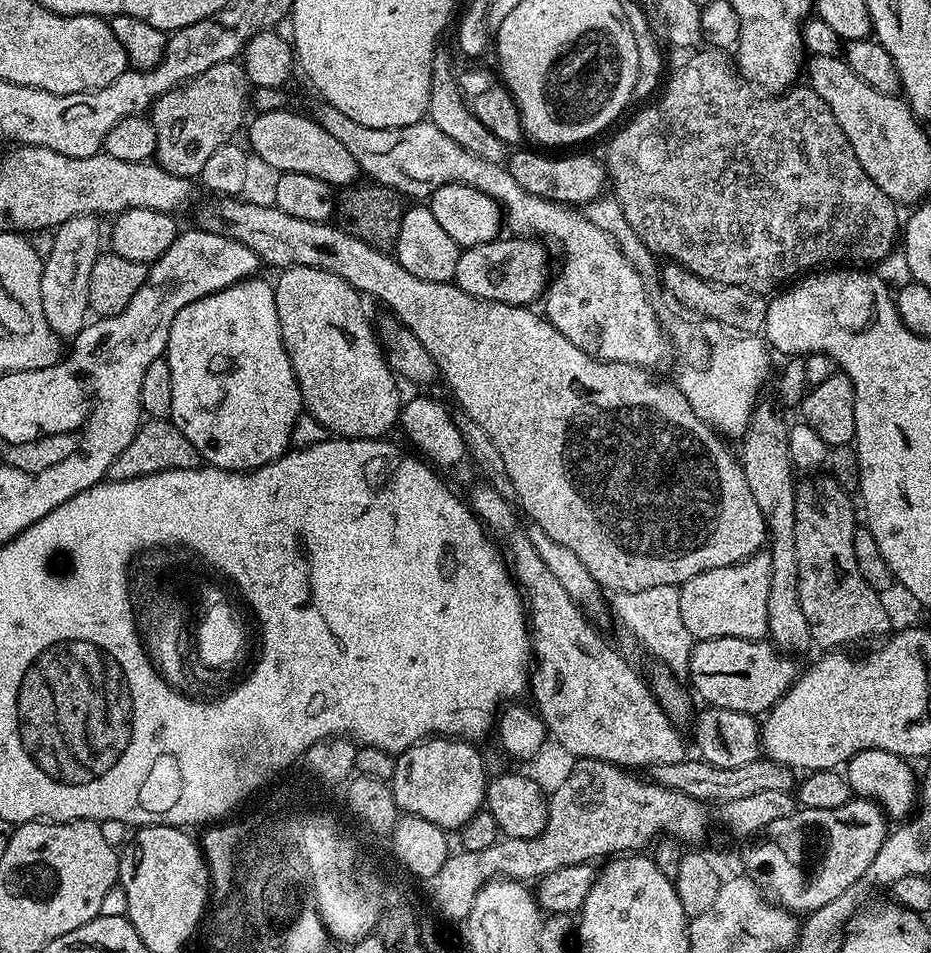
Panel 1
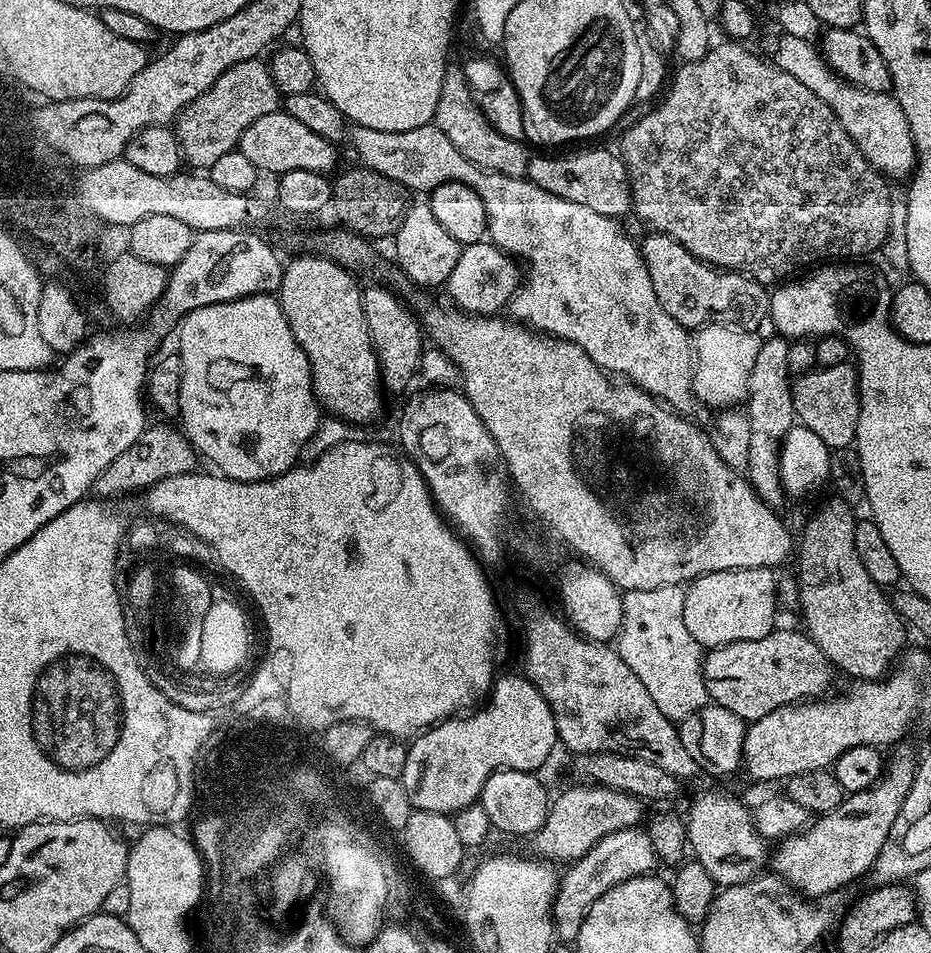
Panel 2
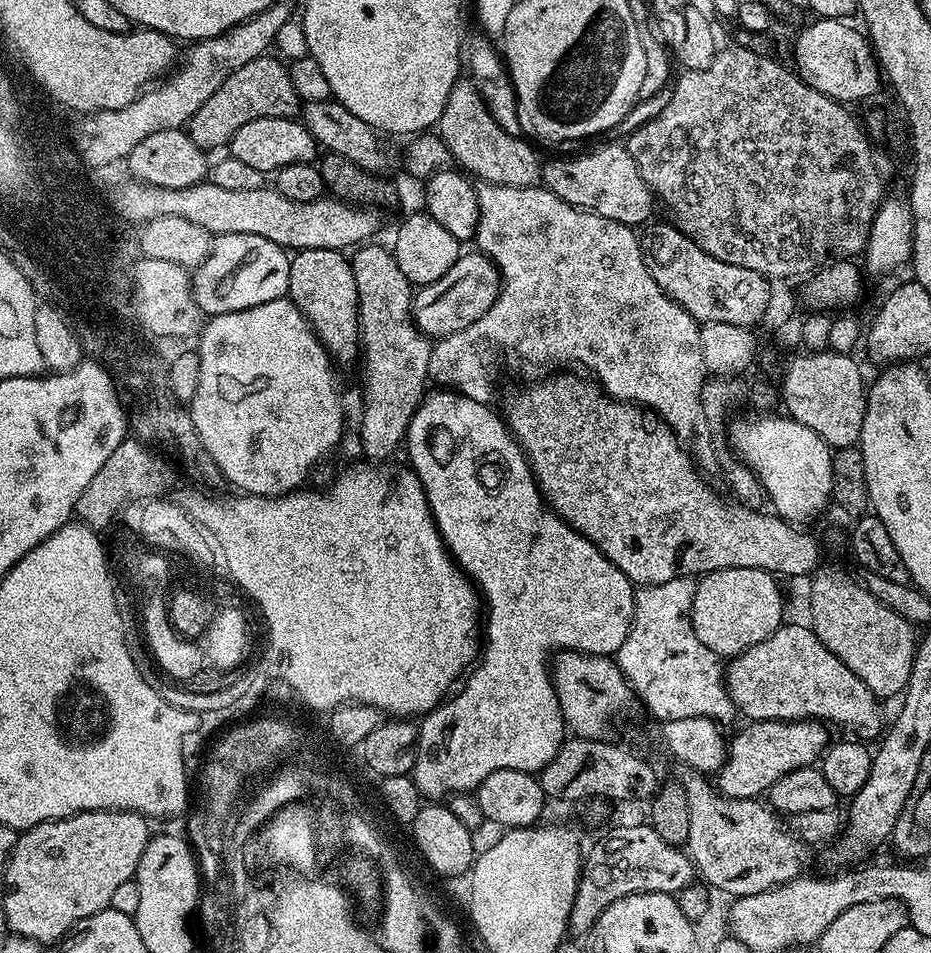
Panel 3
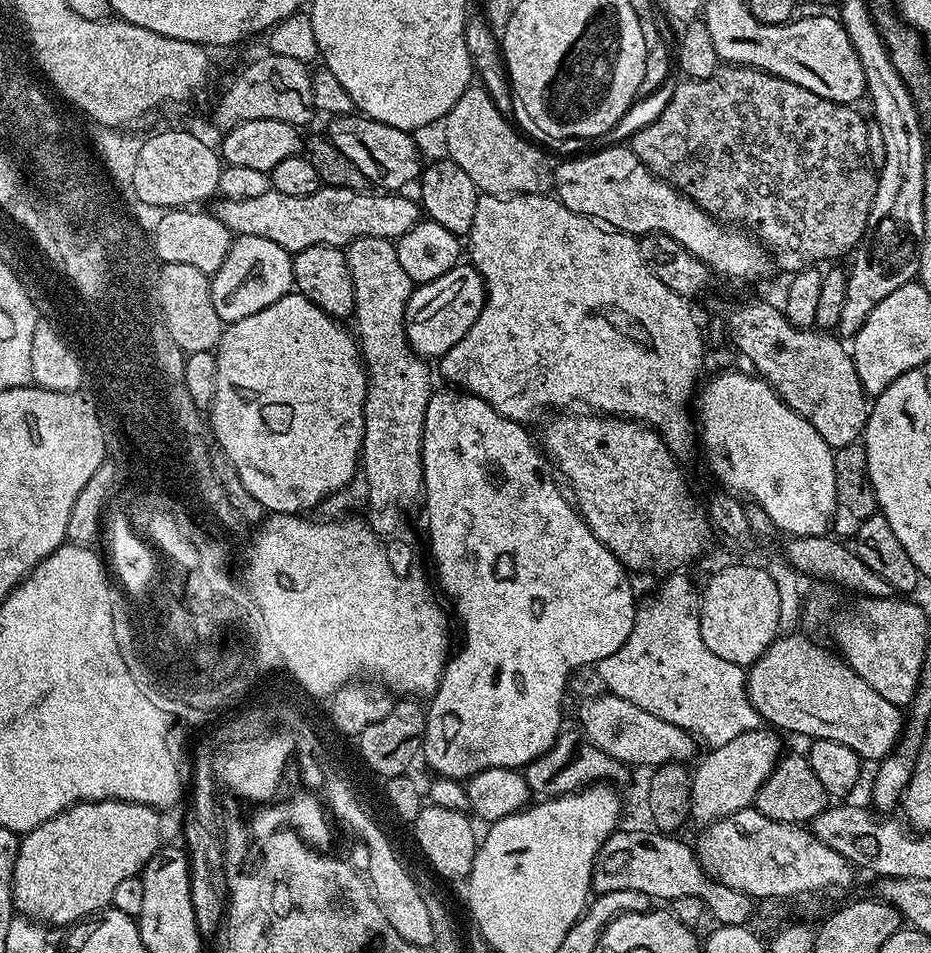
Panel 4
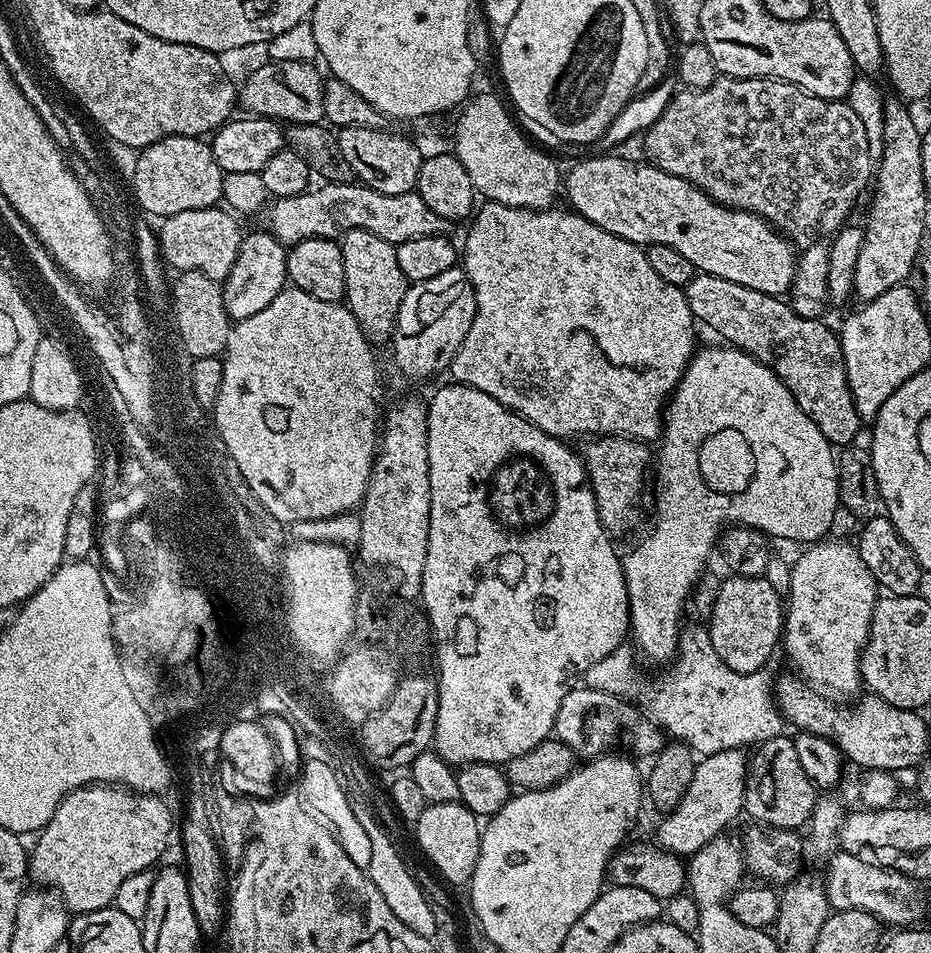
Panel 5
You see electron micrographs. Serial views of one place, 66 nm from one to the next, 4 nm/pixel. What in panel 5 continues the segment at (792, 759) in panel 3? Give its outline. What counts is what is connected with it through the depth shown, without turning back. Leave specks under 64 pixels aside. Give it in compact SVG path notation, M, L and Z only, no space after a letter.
M741 749L722 750L710 754L697 763L689 789L675 809L663 817L655 843L667 852L675 852L681 858L690 858L702 846L719 835L735 818L744 812L744 782L748 779L750 760Z

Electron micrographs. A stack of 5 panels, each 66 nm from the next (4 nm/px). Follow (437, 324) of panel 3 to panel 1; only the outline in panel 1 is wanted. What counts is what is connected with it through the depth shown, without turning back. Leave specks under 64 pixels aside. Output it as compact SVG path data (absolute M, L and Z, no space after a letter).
M497 238L473 248L463 249L458 258L454 283L462 290L466 290L466 294L479 300L531 305L531 300L539 301L543 297L550 280L549 249L536 238L504 239Z

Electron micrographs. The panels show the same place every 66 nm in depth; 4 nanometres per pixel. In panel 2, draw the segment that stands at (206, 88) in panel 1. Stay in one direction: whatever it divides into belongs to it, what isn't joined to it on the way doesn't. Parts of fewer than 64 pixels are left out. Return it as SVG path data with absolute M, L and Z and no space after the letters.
M263 59L243 60L230 66L230 70L223 72L208 90L185 106L174 121L174 133L183 163L192 170L211 168L222 154L233 151L239 145L240 135L250 122L258 122L262 114L277 111L281 104L282 93Z

